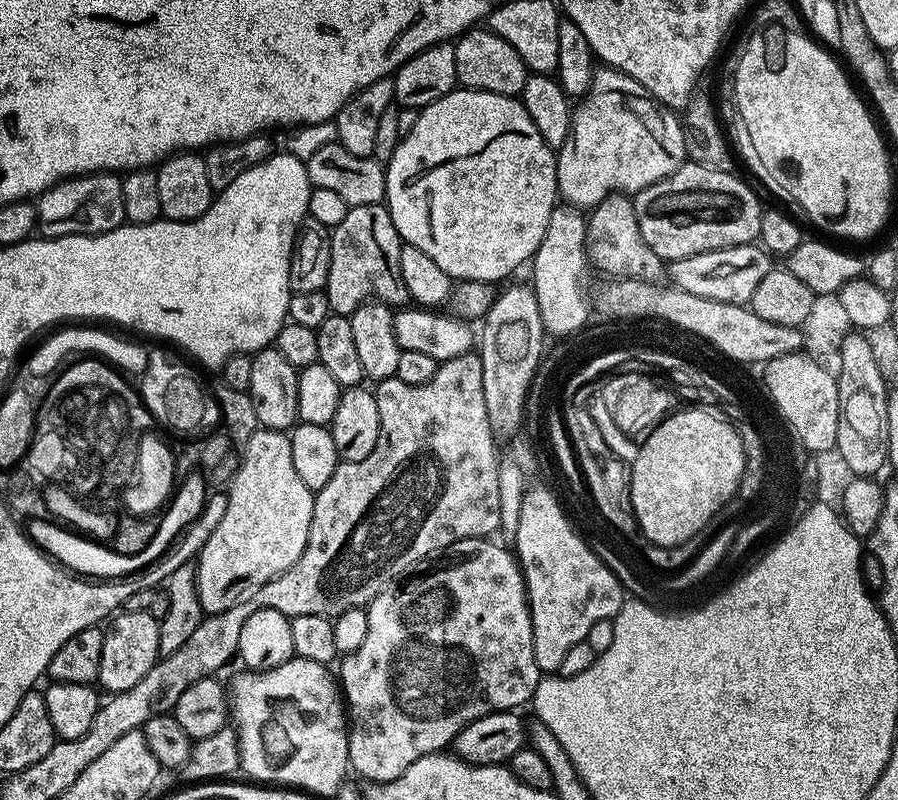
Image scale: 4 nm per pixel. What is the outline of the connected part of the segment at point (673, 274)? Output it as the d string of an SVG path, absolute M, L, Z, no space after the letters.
M756 244L723 248L720 251L708 251L691 255L690 258L673 260L669 263L666 274L675 287L691 296L745 305L751 301L758 282L771 271L772 262L769 259L769 253Z

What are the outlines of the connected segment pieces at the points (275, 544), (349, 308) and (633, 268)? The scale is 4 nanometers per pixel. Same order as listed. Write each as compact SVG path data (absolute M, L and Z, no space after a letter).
M260 426L244 443L240 468L226 488L226 510L198 553L196 585L200 605L205 613L230 610L230 606L239 604L257 588L267 584L273 576L279 576L294 562L298 562L310 534L316 497L313 489L308 488L302 478L298 478L298 470L294 470L294 454L290 454L291 441L291 435L287 431Z
M383 203L349 207L346 218L332 229L332 262L326 289L331 311L351 317L369 299L368 288L379 303L407 305L410 297L400 269L401 247L400 235Z
M613 193L591 209L585 223L584 249L591 265L593 263L608 274L607 277L615 279L637 277L650 256L654 255L637 228L632 201L623 193Z

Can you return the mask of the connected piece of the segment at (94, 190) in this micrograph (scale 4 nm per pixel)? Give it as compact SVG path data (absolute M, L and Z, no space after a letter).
M89 174L81 178L63 180L55 188L49 188L43 193L38 204L38 216L43 221L38 232L44 238L101 236L102 233L119 228L125 223L124 185L121 177L116 174Z

